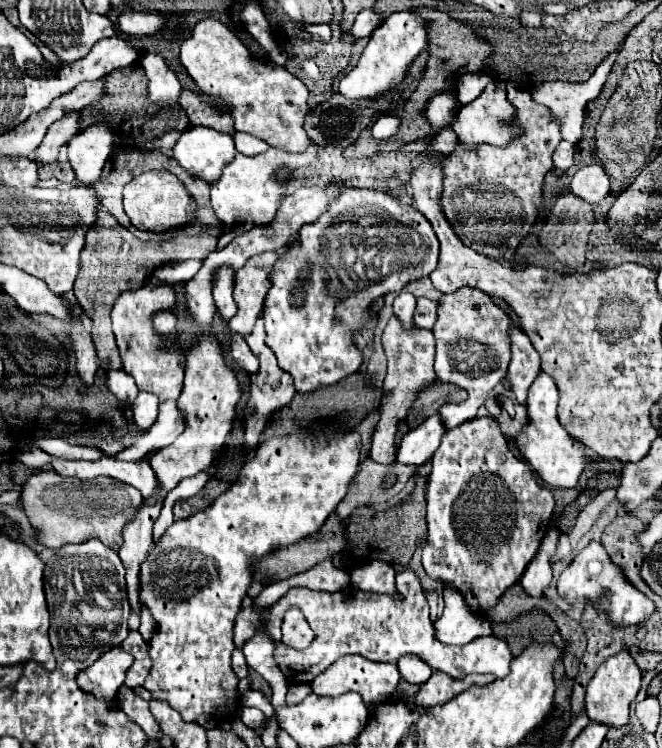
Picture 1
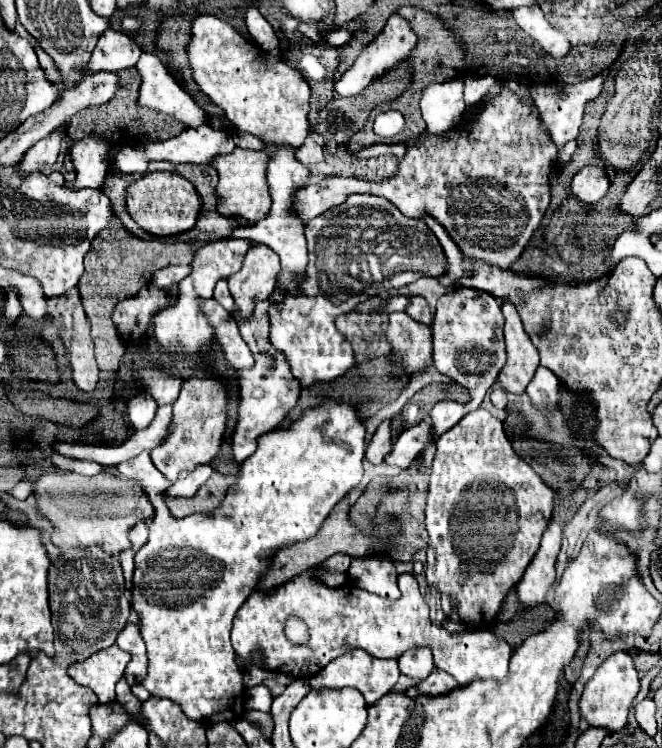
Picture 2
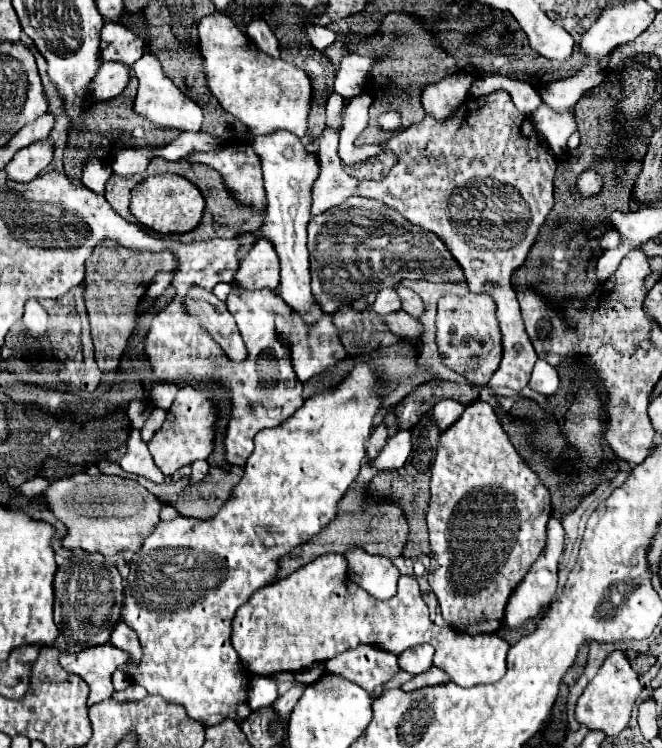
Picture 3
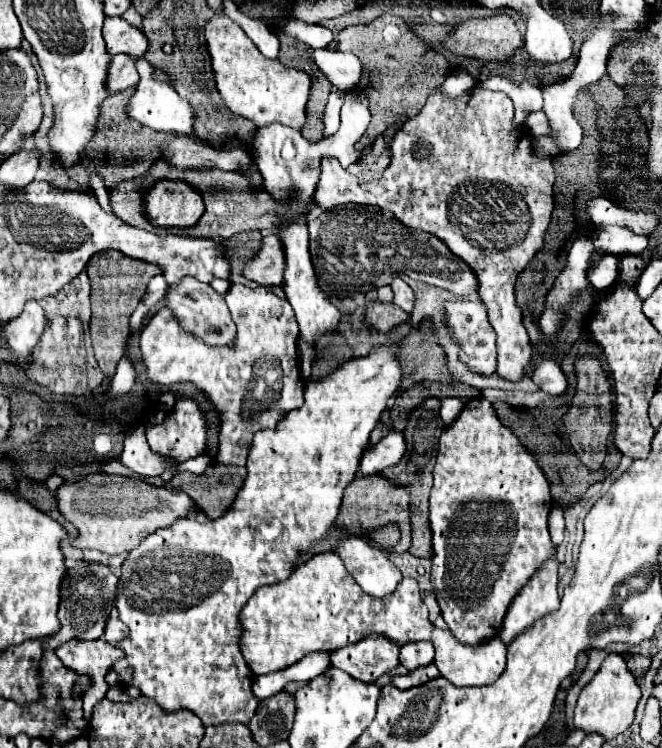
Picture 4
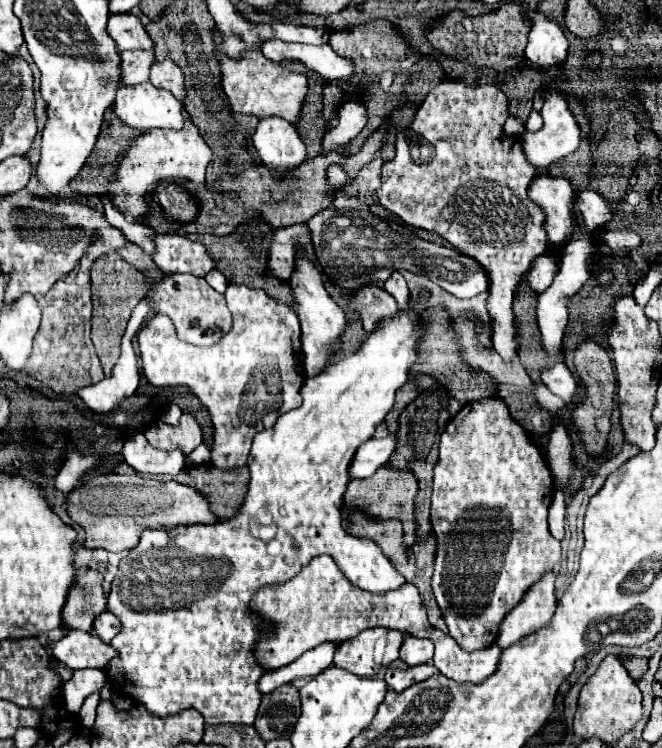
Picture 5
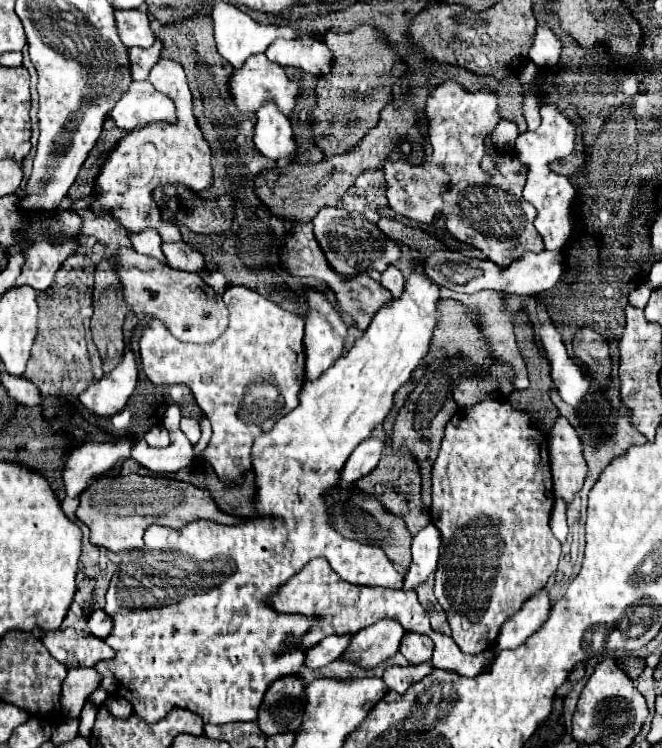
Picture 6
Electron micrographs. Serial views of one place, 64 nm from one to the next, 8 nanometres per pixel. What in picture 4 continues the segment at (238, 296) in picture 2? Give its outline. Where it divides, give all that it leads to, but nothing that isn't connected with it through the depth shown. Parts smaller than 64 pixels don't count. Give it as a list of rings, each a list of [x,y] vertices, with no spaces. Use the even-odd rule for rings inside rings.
[[[262,232],[262,248],[252,262],[246,264],[244,276],[258,284],[282,284],[286,258],[282,258],[282,242],[278,242],[278,234]]]

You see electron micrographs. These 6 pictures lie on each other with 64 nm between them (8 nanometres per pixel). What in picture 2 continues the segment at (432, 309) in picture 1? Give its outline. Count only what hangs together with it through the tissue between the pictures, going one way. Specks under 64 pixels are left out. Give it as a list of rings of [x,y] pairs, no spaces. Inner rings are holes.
[[[410,296],[408,298],[408,308],[406,308],[406,314],[422,324],[430,324],[432,316],[430,316],[430,308],[428,308],[428,302],[422,298],[422,296]]]

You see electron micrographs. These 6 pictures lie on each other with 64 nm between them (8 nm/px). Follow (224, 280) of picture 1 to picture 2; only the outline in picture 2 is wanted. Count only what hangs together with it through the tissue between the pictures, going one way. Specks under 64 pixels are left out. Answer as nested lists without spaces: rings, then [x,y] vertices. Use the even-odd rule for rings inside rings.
[[[220,280],[220,282],[216,284],[216,288],[214,288],[214,298],[216,298],[228,312],[234,310],[234,298],[232,298],[232,294],[230,294],[230,290],[228,290],[228,282]]]

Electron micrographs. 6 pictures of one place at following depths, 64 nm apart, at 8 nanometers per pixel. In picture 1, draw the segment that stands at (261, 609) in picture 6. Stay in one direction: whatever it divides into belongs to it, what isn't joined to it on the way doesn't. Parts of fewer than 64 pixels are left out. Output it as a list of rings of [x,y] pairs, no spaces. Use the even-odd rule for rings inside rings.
[[[332,422],[332,430],[328,428],[320,428],[320,430],[298,430],[296,434],[286,434],[286,436],[274,436],[274,438],[268,438],[264,440],[260,446],[256,448],[254,456],[248,458],[238,474],[238,480],[204,512],[198,512],[190,518],[184,518],[184,520],[176,520],[170,528],[166,528],[166,532],[162,534],[162,538],[158,538],[152,548],[148,550],[146,554],[146,560],[142,562],[140,566],[140,602],[144,608],[150,610],[152,618],[156,620],[158,624],[158,630],[152,634],[150,638],[150,648],[148,648],[148,654],[152,658],[152,670],[144,682],[144,688],[150,690],[152,698],[158,698],[158,700],[166,700],[172,708],[176,708],[182,718],[186,722],[194,722],[198,716],[206,714],[206,716],[212,716],[214,720],[218,720],[218,724],[222,722],[230,722],[230,718],[238,718],[240,714],[240,708],[242,708],[242,702],[238,698],[238,676],[236,672],[232,670],[232,662],[230,662],[230,656],[232,656],[232,650],[234,650],[234,644],[232,644],[232,626],[234,626],[234,618],[236,614],[240,612],[242,608],[242,600],[246,598],[248,594],[248,588],[252,583],[252,562],[258,560],[258,558],[264,558],[266,554],[282,548],[282,546],[290,546],[294,542],[300,542],[304,540],[306,536],[310,534],[316,534],[316,530],[324,524],[324,520],[328,518],[328,514],[332,510],[336,510],[338,502],[346,496],[350,484],[354,482],[356,474],[358,474],[358,466],[360,466],[360,448],[362,448],[362,440],[360,440],[360,434],[356,430],[344,430],[340,428],[338,424]],[[372,560],[368,564],[356,566],[350,572],[350,582],[358,590],[378,592],[378,594],[398,594],[394,590],[394,568],[384,560]]]

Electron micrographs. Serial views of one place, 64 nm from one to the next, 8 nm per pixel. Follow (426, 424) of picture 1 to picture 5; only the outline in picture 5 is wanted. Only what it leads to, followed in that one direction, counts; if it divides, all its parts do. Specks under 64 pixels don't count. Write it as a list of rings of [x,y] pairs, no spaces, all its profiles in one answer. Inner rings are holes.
[[[394,434],[386,438],[370,438],[366,440],[354,454],[354,462],[350,462],[350,478],[368,478],[378,470],[380,464],[390,460],[394,452],[396,438]]]

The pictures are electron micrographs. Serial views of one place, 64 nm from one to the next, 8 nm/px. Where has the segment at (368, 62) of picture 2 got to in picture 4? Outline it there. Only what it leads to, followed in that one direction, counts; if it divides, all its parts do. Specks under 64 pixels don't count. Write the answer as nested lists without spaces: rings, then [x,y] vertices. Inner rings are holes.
[[[330,48],[308,50],[308,58],[322,70],[322,74],[342,92],[354,88],[362,74],[362,64],[354,54],[336,52]]]

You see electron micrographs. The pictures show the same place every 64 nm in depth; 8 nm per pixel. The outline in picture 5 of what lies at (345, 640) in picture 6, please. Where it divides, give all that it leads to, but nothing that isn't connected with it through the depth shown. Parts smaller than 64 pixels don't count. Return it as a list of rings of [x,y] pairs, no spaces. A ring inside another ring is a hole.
[[[322,642],[322,646],[316,646],[314,650],[302,654],[302,658],[298,658],[296,662],[292,662],[290,666],[282,666],[278,670],[274,670],[272,674],[268,672],[266,676],[262,676],[260,682],[260,692],[268,694],[274,688],[278,688],[284,682],[292,682],[300,676],[316,676],[322,670],[326,670],[332,664],[332,658],[336,654],[338,646],[334,646],[332,642]]]

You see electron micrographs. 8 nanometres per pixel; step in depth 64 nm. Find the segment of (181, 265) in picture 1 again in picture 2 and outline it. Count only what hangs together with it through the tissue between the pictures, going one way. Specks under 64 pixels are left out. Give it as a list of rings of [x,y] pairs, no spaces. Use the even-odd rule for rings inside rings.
[[[168,266],[168,268],[162,268],[154,274],[152,282],[158,286],[158,288],[170,288],[174,286],[178,280],[182,280],[186,274],[190,272],[188,266]]]

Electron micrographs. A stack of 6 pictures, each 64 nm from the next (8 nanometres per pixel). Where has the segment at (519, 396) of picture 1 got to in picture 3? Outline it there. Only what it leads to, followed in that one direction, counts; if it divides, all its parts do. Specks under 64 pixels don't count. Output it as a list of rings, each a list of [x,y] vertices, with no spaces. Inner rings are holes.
[[[498,90],[478,98],[468,96],[466,102],[444,120],[426,114],[422,122],[392,134],[388,148],[400,150],[394,168],[378,182],[356,180],[346,174],[336,154],[344,100],[336,92],[327,100],[327,126],[320,138],[320,176],[312,188],[312,214],[322,214],[352,196],[360,196],[378,200],[400,212],[410,224],[434,232],[464,268],[468,288],[476,294],[490,294],[496,302],[502,334],[502,362],[490,378],[490,384],[522,390],[530,380],[538,356],[524,330],[512,288],[512,274],[526,262],[554,206],[554,152],[534,132],[532,122],[518,114],[510,96]],[[514,246],[518,246],[518,266],[508,266],[506,256]]]

